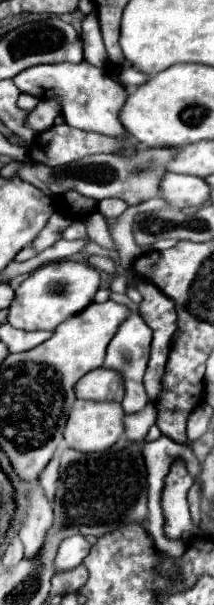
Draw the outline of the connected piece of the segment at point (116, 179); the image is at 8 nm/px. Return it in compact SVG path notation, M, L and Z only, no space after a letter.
M141 148L139 152L131 154L129 158L119 158L113 154L95 154L95 156L85 156L83 160L71 162L67 166L57 166L57 168L51 168L45 164L35 164L33 160L27 160L17 170L17 176L21 180L37 186L43 194L47 194L51 198L75 190L93 200L117 196L129 204L139 204L143 200L155 198L159 194L159 182L165 174L165 162L169 162L169 158L173 158L173 150L169 150L169 148L157 148L157 150Z

